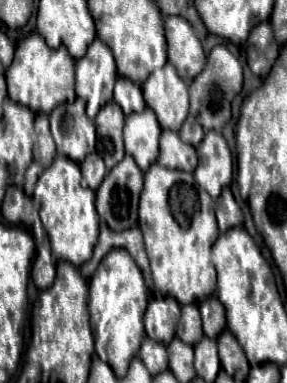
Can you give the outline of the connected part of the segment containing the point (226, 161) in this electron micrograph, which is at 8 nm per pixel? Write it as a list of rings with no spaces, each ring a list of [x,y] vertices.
[[[217,131],[207,133],[199,149],[199,165],[195,169],[195,179],[213,199],[217,199],[223,187],[231,185],[233,179],[233,155],[225,137]]]

